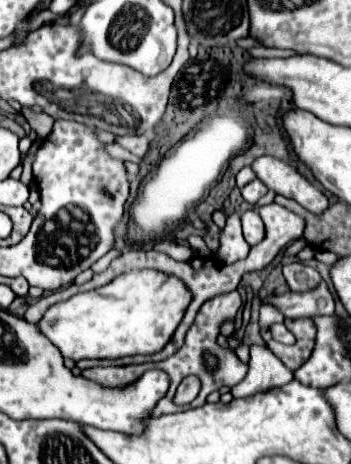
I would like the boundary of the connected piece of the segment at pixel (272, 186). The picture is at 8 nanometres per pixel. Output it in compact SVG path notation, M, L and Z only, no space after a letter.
M259 156L253 166L257 178L273 192L287 196L295 202L299 202L305 210L313 214L323 214L329 206L325 194L317 190L311 182L307 182L297 168L289 166L287 162L275 158L275 156Z

